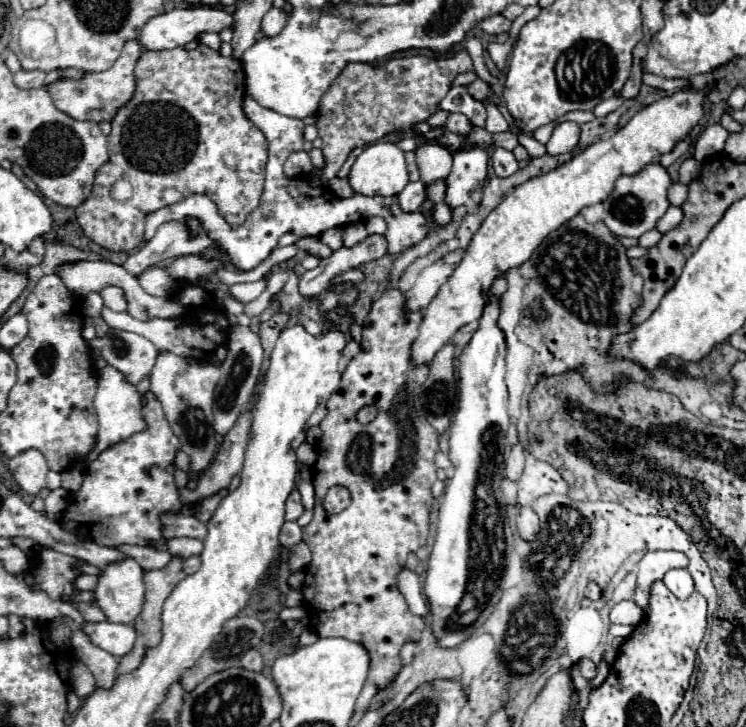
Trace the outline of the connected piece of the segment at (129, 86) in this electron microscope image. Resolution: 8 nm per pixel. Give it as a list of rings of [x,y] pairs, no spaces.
[[[136,40],[126,42],[120,58],[116,60],[116,64],[104,72],[88,72],[84,74],[80,80],[58,80],[56,84],[48,86],[48,92],[56,104],[58,110],[66,112],[68,116],[72,116],[74,120],[92,120],[92,122],[110,122],[114,118],[114,114],[118,112],[120,106],[124,106],[136,88],[136,80],[134,80],[134,66],[138,62],[142,54],[142,48]]]

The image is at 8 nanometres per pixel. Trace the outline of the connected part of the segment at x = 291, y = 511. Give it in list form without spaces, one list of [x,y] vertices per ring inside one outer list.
[[[294,488],[294,492],[290,492],[290,500],[286,500],[286,520],[298,520],[304,512],[304,506],[300,502],[300,492]]]

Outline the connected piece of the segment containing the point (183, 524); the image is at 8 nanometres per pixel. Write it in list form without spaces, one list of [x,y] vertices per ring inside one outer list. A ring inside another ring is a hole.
[[[182,512],[162,516],[162,538],[172,540],[178,536],[204,540],[206,538],[206,524],[200,522],[196,516],[186,516]]]

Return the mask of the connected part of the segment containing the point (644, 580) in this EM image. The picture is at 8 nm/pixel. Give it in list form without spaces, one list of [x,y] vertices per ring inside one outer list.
[[[646,552],[638,562],[638,586],[634,602],[646,612],[648,610],[648,586],[654,580],[662,580],[672,568],[686,568],[688,558],[682,552]]]

